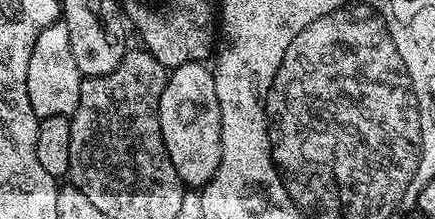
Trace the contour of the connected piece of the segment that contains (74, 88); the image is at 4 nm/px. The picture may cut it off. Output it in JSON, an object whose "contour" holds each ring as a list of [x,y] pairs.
{"contour":[[[59,19],[49,25],[36,39],[32,47],[32,59],[28,59],[28,103],[39,119],[44,117],[70,117],[80,103],[80,87],[84,78],[72,59],[72,47],[68,39],[68,27]]]}

